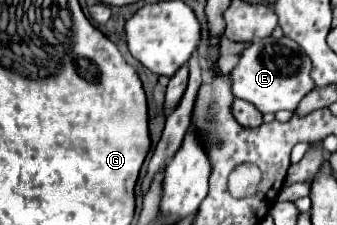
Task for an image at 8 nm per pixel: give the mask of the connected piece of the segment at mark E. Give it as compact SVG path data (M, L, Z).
M289 36L281 38L263 38L255 40L249 48L241 52L239 64L231 70L233 78L233 94L235 98L247 100L255 104L263 114L267 112L279 112L279 110L295 110L303 96L307 96L315 84L309 78L311 64L309 56L301 52L301 46L295 40L289 40Z

